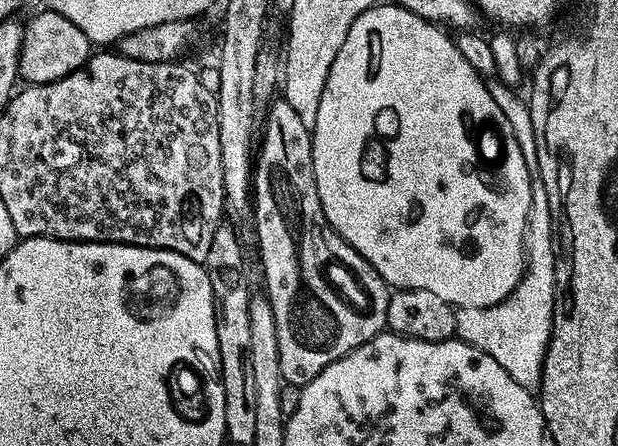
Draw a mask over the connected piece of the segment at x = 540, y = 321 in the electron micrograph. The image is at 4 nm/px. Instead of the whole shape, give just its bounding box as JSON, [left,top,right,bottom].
[457,80,560,395]

